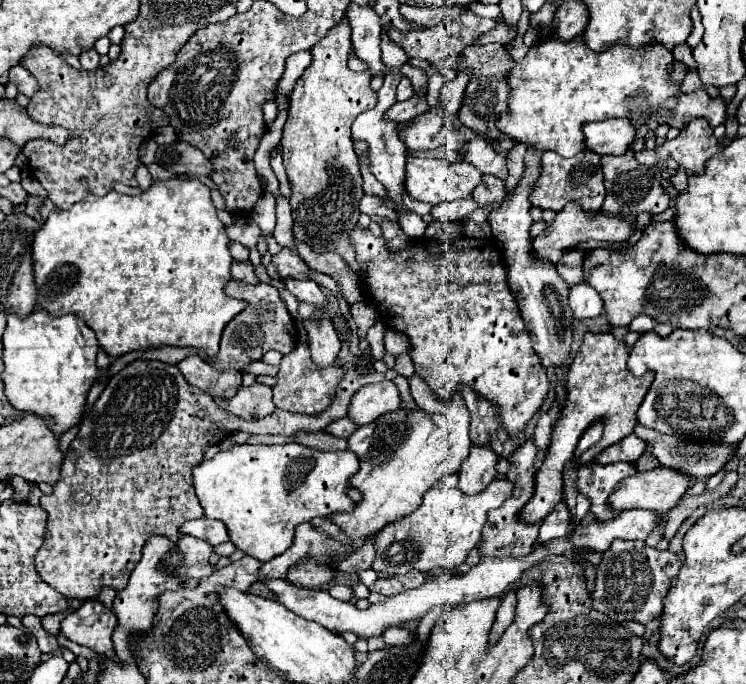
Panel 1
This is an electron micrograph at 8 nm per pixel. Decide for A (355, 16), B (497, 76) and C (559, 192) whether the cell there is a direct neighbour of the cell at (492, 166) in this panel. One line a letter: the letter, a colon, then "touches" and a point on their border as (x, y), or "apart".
A: apart
B: touches (490, 145)
C: apart

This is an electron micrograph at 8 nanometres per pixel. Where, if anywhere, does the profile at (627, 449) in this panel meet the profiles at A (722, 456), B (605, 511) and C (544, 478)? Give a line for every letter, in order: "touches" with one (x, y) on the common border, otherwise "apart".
A: touches (639, 437)
B: touches (613, 462)
C: touches (616, 441)

